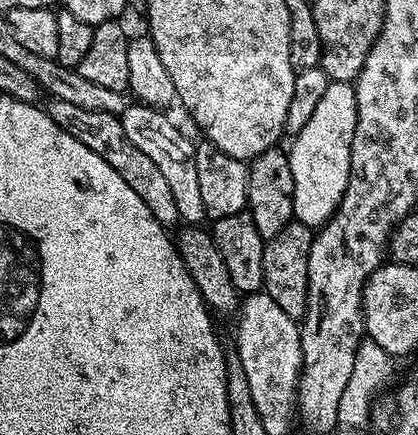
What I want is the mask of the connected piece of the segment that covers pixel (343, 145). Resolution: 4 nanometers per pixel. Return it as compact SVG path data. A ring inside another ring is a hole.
M330 82L327 93L319 100L315 113L307 119L303 132L299 132L293 139L293 147L288 147L289 163L291 164L291 180L295 180L293 193L293 217L296 221L314 228L320 228L331 220L331 216L339 208L343 200L343 192L347 192L349 173L351 172L351 144L357 123L357 91L351 82Z

